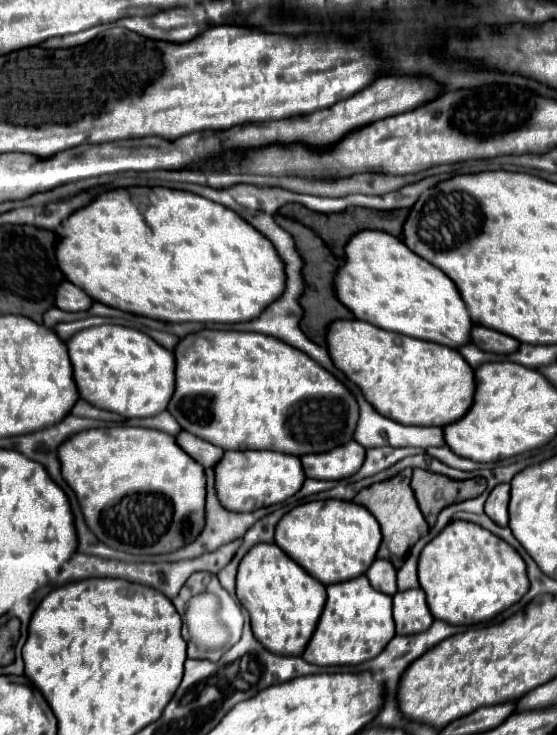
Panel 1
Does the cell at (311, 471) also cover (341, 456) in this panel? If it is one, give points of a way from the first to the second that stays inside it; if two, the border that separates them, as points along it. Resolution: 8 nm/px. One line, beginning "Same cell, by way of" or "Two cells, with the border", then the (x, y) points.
Same cell, by way of (323, 474)

